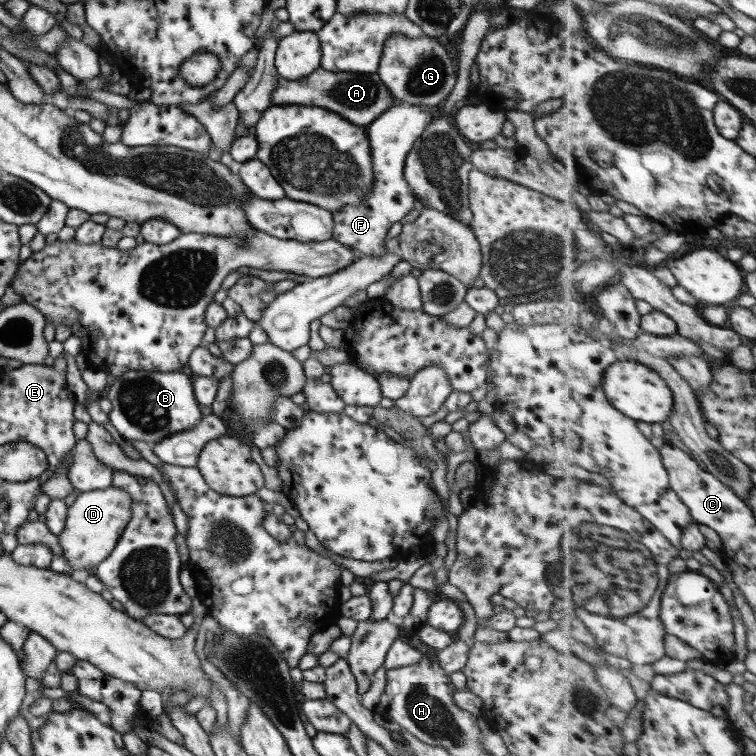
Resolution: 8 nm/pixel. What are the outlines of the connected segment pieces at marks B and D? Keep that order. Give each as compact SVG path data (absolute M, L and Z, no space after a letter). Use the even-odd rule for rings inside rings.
M135 370L122 373L103 392L112 403L112 411L107 414L110 424L126 441L145 442L150 446L169 438L169 435L193 430L203 415L193 392L192 378L182 372Z
M116 486L78 493L74 503L68 507L64 529L57 536L64 550L64 558L72 570L96 569L104 558L112 554L120 535L131 520L132 501L126 490Z

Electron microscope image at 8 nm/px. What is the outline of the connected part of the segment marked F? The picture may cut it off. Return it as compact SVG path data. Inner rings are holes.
M402 103L392 106L382 112L376 120L366 126L369 135L370 150L372 152L372 168L375 183L366 199L360 205L344 205L342 209L332 211L334 232L332 239L352 249L358 249L364 255L384 255L386 253L385 238L388 229L394 222L400 222L404 216L414 210L417 198L412 187L404 179L403 170L408 151L416 139L432 121L431 107L422 104Z

